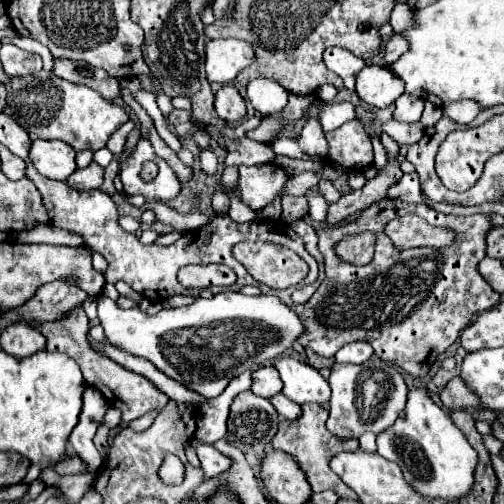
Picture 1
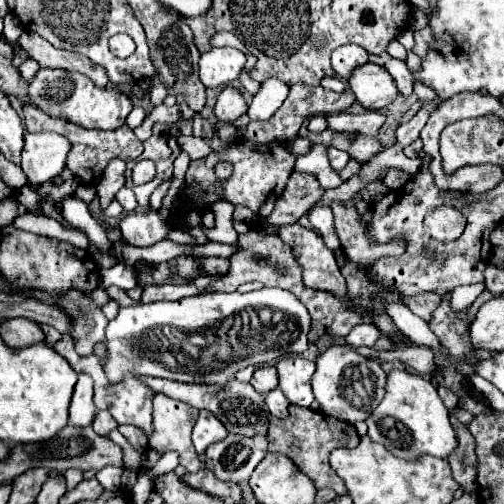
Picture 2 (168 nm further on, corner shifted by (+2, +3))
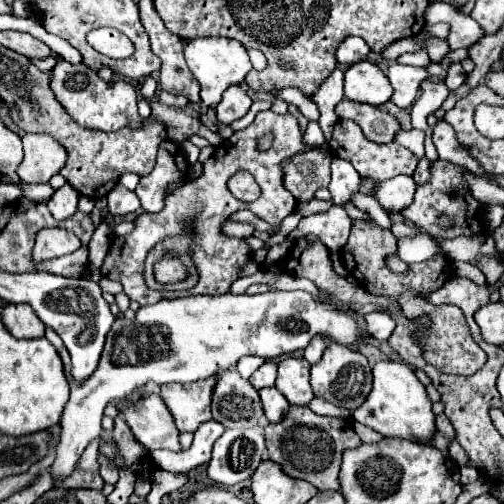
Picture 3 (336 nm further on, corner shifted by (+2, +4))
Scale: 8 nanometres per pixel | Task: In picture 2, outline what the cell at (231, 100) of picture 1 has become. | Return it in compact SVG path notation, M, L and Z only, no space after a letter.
M224 87L222 93L218 95L216 105L214 105L214 113L220 123L236 121L240 115L246 113L246 109L248 109L248 105L246 105L244 97L234 87Z

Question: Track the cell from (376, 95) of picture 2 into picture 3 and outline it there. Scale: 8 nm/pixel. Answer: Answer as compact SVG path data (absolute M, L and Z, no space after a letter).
M358 62L346 70L344 94L348 100L382 106L392 96L392 86L386 74L372 62Z

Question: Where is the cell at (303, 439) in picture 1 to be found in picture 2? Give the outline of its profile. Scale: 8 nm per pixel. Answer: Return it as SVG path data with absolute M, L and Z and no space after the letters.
M290 405L290 415L286 419L272 417L270 429L268 429L268 451L276 451L276 453L290 457L296 463L296 467L314 481L316 489L330 487L338 495L344 495L346 487L344 487L342 479L338 479L336 471L328 465L328 455L336 447L356 447L358 441L360 441L360 437L356 433L354 425L332 419L332 417L324 415L322 411L310 411L310 409L298 407L298 405Z

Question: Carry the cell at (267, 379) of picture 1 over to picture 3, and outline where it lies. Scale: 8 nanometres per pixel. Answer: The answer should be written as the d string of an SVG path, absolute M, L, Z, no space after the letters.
M264 362L252 376L250 382L256 386L256 390L266 388L266 386L274 386L276 382L276 364L274 362Z

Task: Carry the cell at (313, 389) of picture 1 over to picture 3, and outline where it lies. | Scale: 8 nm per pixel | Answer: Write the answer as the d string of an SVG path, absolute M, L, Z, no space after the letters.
M284 358L278 364L278 378L276 388L286 396L290 404L306 406L314 394L308 382L310 364L304 358Z

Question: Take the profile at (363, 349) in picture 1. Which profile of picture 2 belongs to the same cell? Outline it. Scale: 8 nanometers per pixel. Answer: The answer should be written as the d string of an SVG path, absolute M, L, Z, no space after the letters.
M356 325L350 335L346 337L346 345L352 347L352 349L358 349L358 347L374 347L376 339L380 337L380 331L376 329L376 325Z

